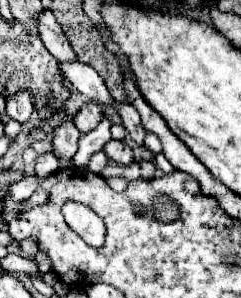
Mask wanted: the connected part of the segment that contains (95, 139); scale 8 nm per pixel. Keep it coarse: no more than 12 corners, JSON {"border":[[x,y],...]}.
{"border":[[104,116],[92,132],[80,136],[76,166],[90,156],[110,140],[110,120]]}

